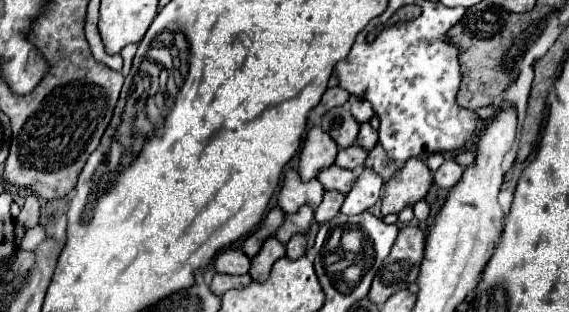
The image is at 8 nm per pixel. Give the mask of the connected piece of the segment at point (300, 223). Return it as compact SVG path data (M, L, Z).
M304 205L304 207L300 207L298 213L286 215L284 225L276 233L276 239L282 241L282 243L288 243L292 235L296 235L296 233L308 233L312 221L314 221L314 209L310 205Z

